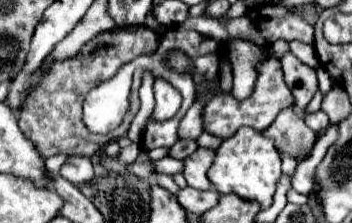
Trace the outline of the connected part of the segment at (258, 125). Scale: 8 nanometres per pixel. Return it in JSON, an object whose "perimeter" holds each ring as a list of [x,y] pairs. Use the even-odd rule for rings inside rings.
{"perimeter":[[[266,57],[266,59],[258,61],[256,71],[258,71],[258,79],[256,79],[254,91],[244,101],[238,101],[234,95],[224,93],[220,89],[220,83],[214,85],[212,97],[208,101],[204,101],[204,107],[202,107],[202,127],[204,127],[204,131],[208,131],[210,135],[216,135],[220,139],[226,139],[226,137],[234,135],[234,131],[238,131],[244,125],[252,127],[256,131],[264,131],[264,129],[270,127],[270,123],[276,119],[276,115],[284,107],[292,107],[294,105],[292,93],[290,93],[288,85],[284,83],[284,75],[282,75],[278,59]]]}

